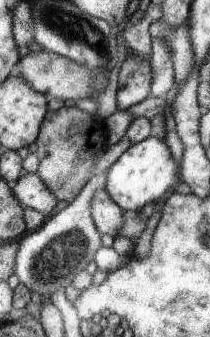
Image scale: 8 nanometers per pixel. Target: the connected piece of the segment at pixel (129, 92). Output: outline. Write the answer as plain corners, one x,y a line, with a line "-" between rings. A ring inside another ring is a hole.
134,52
128,54
118,76
118,111
130,109
143,102
152,90
153,70
148,58

